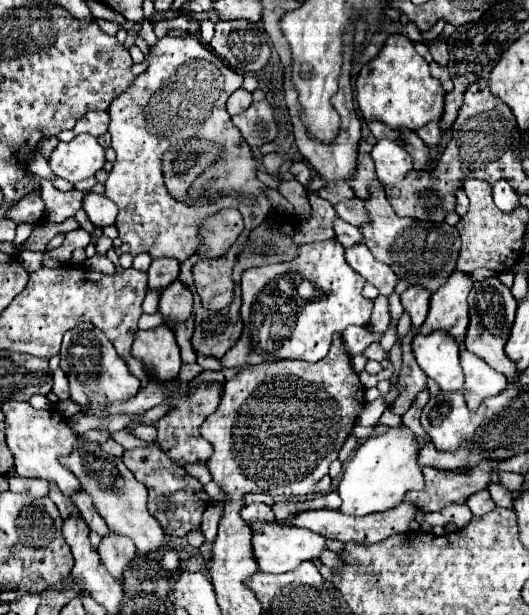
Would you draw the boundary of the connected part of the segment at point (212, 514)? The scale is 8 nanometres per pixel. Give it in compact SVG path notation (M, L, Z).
M211 503L207 507L207 511L203 513L203 523L201 523L201 533L205 537L205 543L213 543L215 535L217 535L217 525L221 519L221 505L219 503Z

